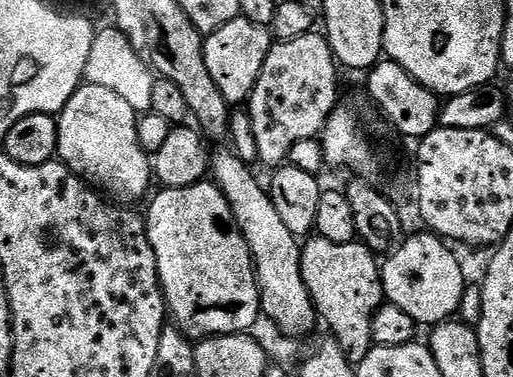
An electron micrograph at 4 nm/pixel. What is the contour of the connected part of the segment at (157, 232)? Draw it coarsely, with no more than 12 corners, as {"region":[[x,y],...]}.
{"region":[[214,182],[145,211],[188,338],[261,320],[251,251]]}

